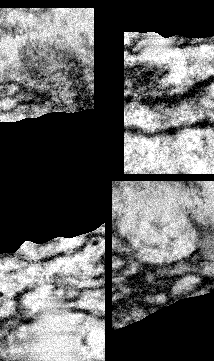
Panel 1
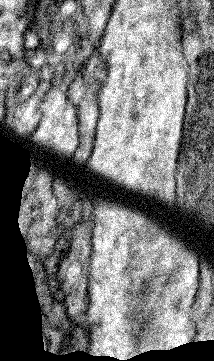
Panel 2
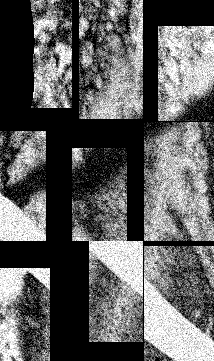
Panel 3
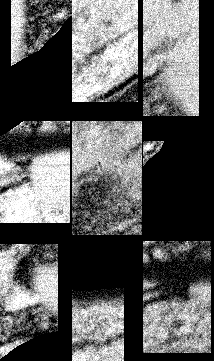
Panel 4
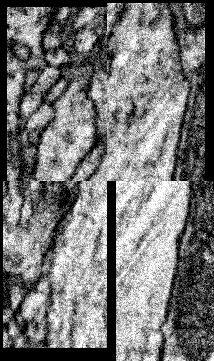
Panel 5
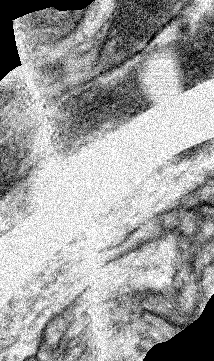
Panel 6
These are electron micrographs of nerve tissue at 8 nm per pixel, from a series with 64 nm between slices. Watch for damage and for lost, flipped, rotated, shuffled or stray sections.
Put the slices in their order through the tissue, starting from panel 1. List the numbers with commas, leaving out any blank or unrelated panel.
1, 4, 5, 2, 6, 3

